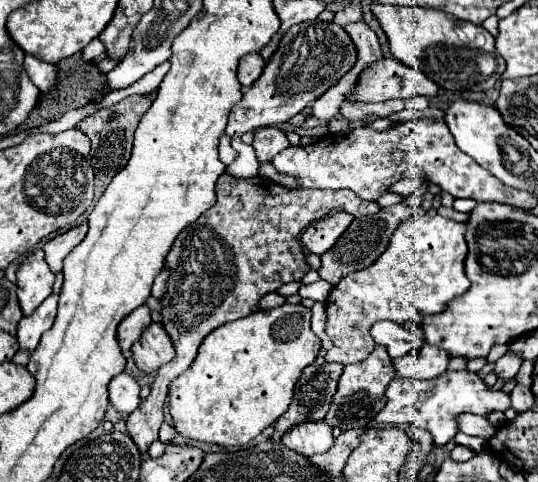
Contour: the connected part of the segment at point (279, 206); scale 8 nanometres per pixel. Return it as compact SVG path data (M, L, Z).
M223 173L215 187L217 203L207 209L187 231L179 235L175 247L167 255L165 265L171 269L167 293L161 297L163 327L175 345L175 359L157 371L151 395L127 417L127 435L147 459L149 445L157 439L163 423L163 405L169 383L189 369L197 357L203 339L217 327L247 317L255 311L259 299L281 285L301 281L311 267L307 265L301 233L313 223L339 209L357 217L375 215L381 207L365 201L353 191L319 191L319 189L287 189L267 177L237 179Z

